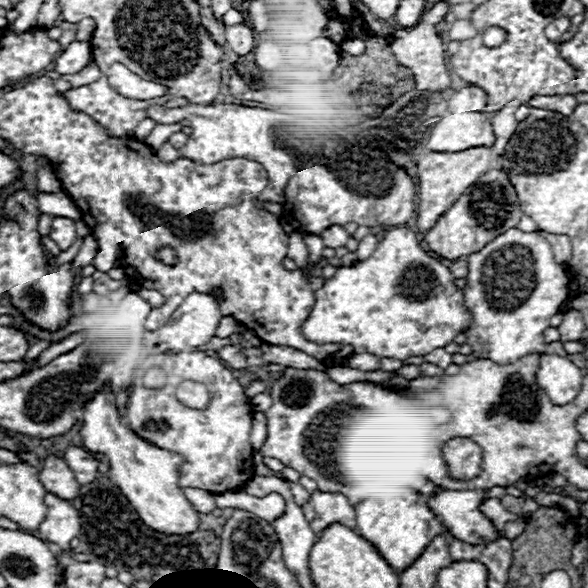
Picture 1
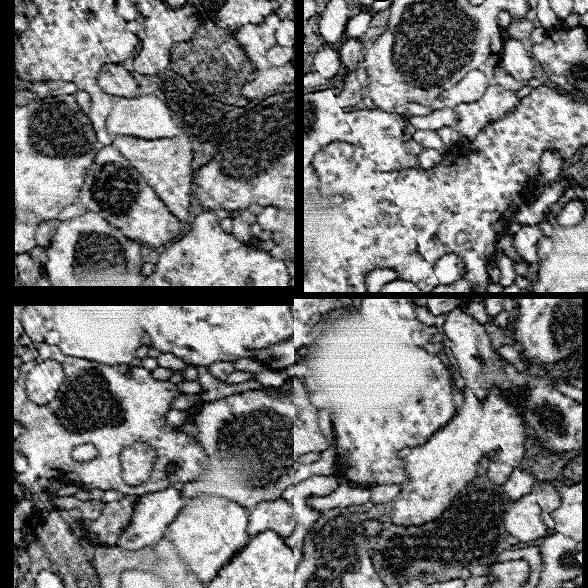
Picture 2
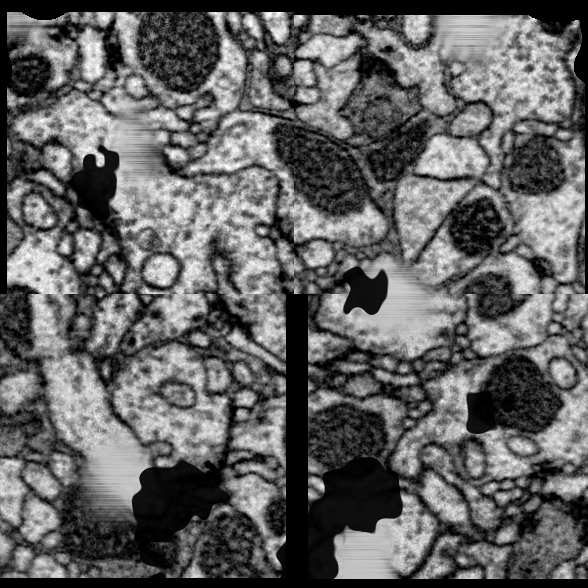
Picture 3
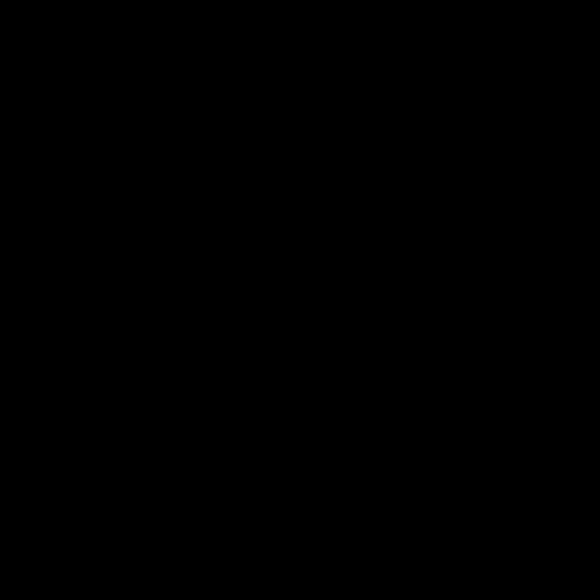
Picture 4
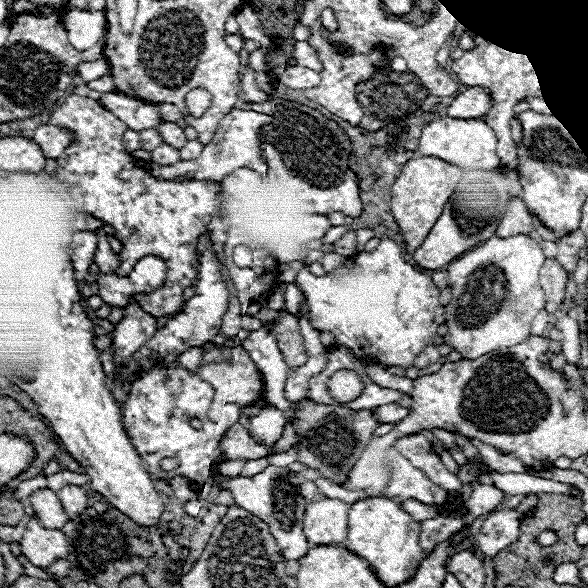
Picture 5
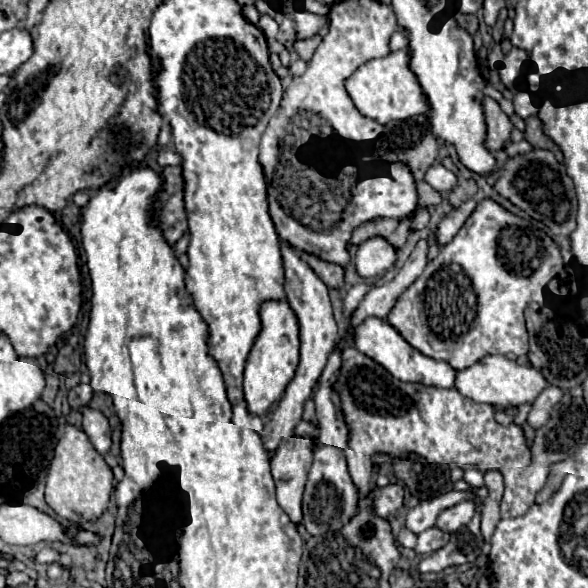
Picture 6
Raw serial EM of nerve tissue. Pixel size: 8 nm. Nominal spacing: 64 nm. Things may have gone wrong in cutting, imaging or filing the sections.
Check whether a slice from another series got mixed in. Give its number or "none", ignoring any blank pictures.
6

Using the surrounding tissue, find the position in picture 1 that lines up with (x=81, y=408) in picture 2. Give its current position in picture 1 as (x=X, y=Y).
(x=524, y=405)

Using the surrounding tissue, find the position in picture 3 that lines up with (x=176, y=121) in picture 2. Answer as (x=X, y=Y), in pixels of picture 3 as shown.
(x=415, y=157)

